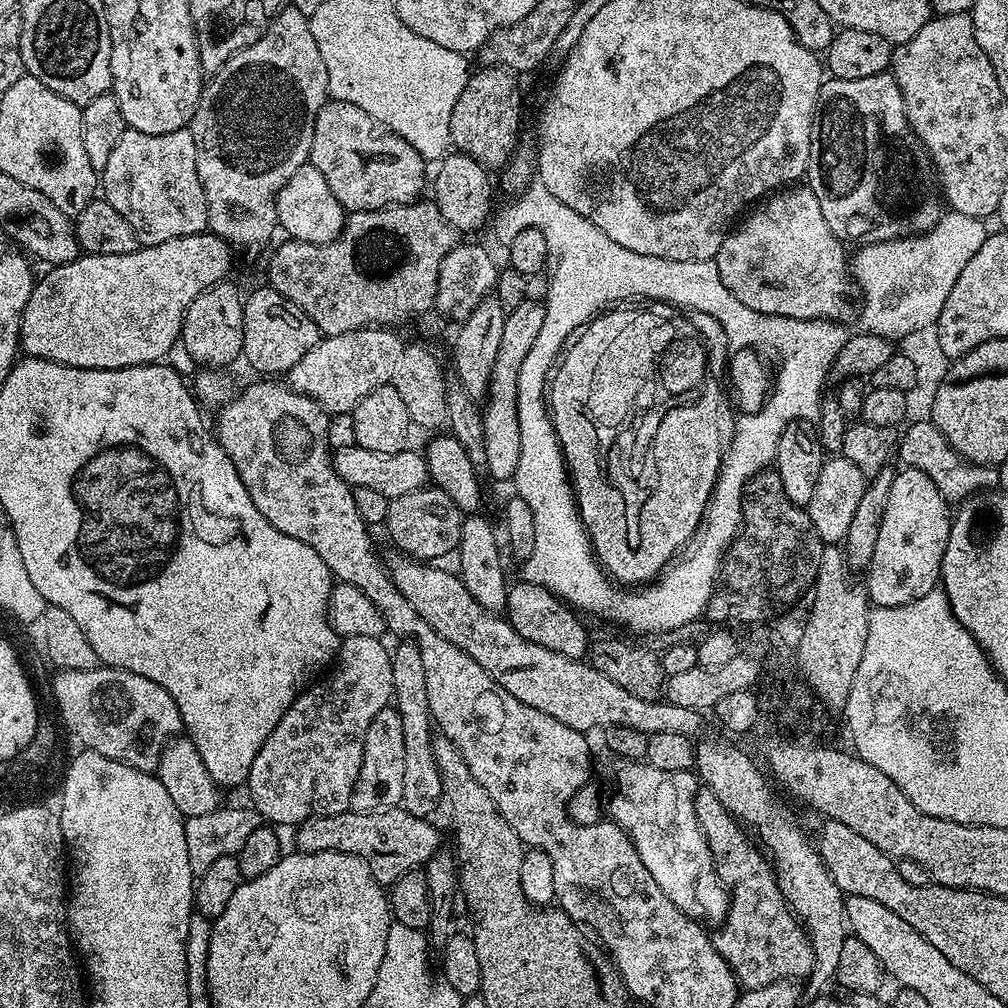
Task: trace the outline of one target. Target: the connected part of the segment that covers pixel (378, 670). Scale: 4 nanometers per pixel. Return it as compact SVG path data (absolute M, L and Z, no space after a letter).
M378 636L343 637L339 657L331 671L319 682L301 692L300 697L290 706L290 710L286 710L278 726L274 726L262 750L258 750L258 758L254 758L254 766L250 766L246 789L248 788L248 796L252 799L249 800L251 807L255 808L269 825L295 826L315 816L329 816L351 809L354 786L362 770L366 730L370 730L374 714L389 707L394 700L392 653L389 645L384 645L384 642Z

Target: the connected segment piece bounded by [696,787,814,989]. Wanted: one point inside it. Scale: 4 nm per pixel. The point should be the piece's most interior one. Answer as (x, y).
(762, 941)

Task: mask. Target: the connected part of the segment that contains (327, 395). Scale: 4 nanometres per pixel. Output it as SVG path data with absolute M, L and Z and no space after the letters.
M373 326L324 336L286 373L290 387L317 400L330 414L351 412L370 390L391 384L397 359L405 345L405 341L392 332L395 331L384 326Z

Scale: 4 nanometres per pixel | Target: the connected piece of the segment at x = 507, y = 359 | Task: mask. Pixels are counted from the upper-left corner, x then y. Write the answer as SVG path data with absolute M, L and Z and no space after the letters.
M535 298L523 300L504 318L502 346L498 348L498 358L494 362L494 370L488 383L486 403L482 408L486 456L489 462L487 473L492 474L496 480L511 481L518 470L518 457L522 455L522 434L518 426L518 369L522 367L522 361L526 359L531 344L538 339L545 318L543 303Z

